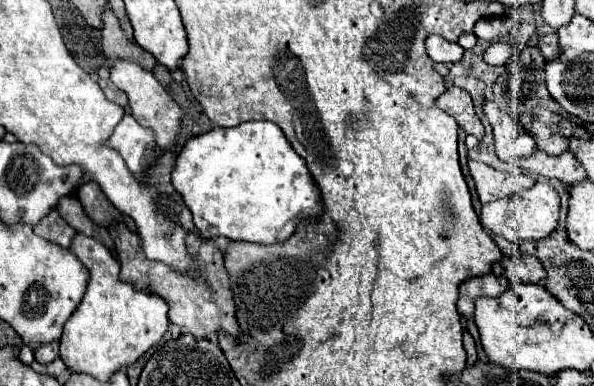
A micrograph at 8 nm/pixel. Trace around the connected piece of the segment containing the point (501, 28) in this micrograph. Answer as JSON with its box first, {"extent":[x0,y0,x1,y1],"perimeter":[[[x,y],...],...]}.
{"extent":[473,17,515,41],"perimeter":[[[495,17],[495,19],[483,19],[475,25],[473,33],[479,39],[487,39],[487,41],[495,41],[501,39],[505,35],[509,35],[515,27],[515,21],[511,17]]]}

